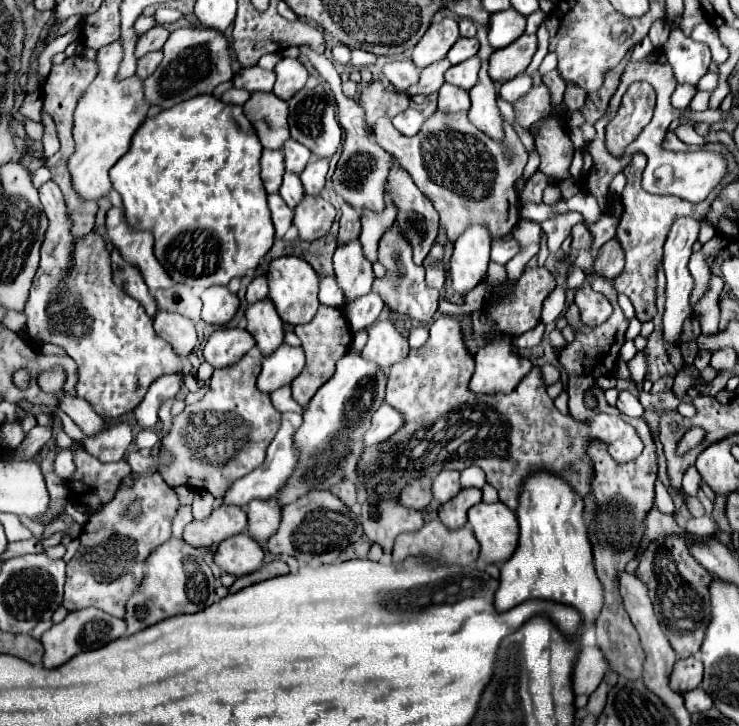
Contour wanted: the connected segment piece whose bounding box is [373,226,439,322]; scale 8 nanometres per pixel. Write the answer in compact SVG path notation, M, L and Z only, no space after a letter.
M391 226L383 238L379 240L379 262L387 268L383 278L373 282L373 290L383 298L383 302L397 314L397 316L411 316L419 322L429 322L437 310L439 292L435 288L427 288L425 284L425 268L415 266L411 258L411 246L403 240L399 228Z

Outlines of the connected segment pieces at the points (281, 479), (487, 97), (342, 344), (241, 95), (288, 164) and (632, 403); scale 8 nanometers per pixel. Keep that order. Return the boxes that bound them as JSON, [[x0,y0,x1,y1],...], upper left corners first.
[[223,414,301,506],[469,62,505,144],[291,306,351,406],[221,88,249,104],[283,138,311,174],[617,390,643,418]]

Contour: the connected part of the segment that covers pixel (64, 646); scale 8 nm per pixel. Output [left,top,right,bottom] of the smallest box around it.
[41,608,127,668]

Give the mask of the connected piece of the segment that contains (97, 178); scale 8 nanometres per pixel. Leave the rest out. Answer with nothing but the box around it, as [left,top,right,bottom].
[69,40,149,200]

